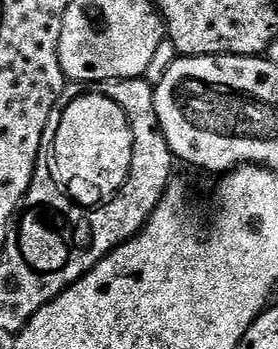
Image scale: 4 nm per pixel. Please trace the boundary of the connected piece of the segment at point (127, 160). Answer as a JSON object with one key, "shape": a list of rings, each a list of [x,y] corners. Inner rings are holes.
{"shape":[[[84,91],[81,97],[66,105],[63,106],[64,113],[62,109],[58,117],[64,129],[56,129],[60,132],[60,173],[72,177],[72,187],[76,189],[81,186],[82,179],[103,183],[107,187],[121,186],[121,179],[126,179],[131,171],[133,122],[105,96],[90,91]]]}

